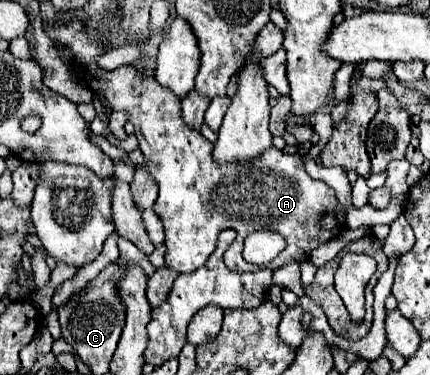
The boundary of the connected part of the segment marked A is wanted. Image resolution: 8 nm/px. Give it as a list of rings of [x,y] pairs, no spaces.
[[[76,18],[70,20],[66,26],[54,26],[54,28],[46,26],[46,34],[52,40],[58,40],[66,48],[70,48],[78,66],[86,68],[86,72],[88,72],[88,86],[96,94],[100,94],[100,96],[104,94],[104,98],[108,100],[112,110],[128,110],[128,118],[136,128],[134,134],[140,142],[140,150],[146,160],[144,168],[150,172],[150,176],[158,182],[158,188],[160,188],[158,200],[154,202],[154,212],[160,216],[160,220],[164,224],[164,232],[166,232],[164,244],[166,244],[166,266],[168,268],[176,270],[178,274],[194,272],[214,252],[216,238],[226,228],[234,228],[238,234],[252,234],[254,230],[274,230],[274,232],[282,234],[286,238],[286,242],[298,238],[304,242],[304,252],[308,256],[322,242],[328,242],[338,232],[342,232],[342,222],[338,220],[336,210],[344,212],[344,208],[338,204],[334,190],[328,184],[324,184],[320,180],[312,180],[306,174],[300,154],[284,154],[276,148],[270,148],[270,150],[266,150],[266,154],[262,158],[256,158],[254,162],[244,162],[242,166],[218,166],[212,160],[214,146],[200,132],[190,130],[182,122],[180,98],[174,98],[174,94],[170,94],[170,90],[162,90],[162,86],[158,86],[154,82],[154,76],[146,76],[146,74],[140,76],[130,66],[120,66],[112,72],[106,72],[106,70],[100,70],[96,64],[88,64],[88,62],[94,62],[94,58],[100,56],[104,50],[96,40],[86,36],[84,24]]]

